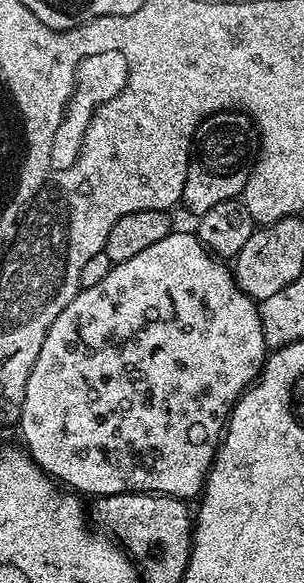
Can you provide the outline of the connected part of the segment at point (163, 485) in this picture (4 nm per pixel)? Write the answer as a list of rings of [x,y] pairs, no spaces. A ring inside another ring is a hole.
[[[175,229],[164,236],[164,240],[156,240],[156,244],[148,244],[148,248],[136,252],[136,256],[128,256],[128,260],[113,263],[104,280],[92,284],[92,288],[79,290],[72,304],[68,304],[68,308],[56,316],[52,328],[48,328],[48,336],[44,336],[40,356],[36,356],[36,364],[32,364],[28,388],[24,388],[24,408],[20,419],[22,438],[26,441],[24,446],[30,459],[63,487],[82,496],[166,494],[170,498],[197,499],[206,485],[206,473],[214,462],[214,454],[218,451],[230,410],[238,402],[239,396],[252,385],[268,357],[258,311],[259,303],[249,298],[234,283],[231,267],[211,254],[194,232],[185,234]]]

